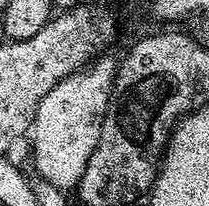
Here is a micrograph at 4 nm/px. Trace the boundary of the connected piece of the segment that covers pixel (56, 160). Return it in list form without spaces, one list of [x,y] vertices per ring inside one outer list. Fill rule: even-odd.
[[[96,58],[82,71],[74,71],[65,81],[53,85],[35,114],[35,167],[37,175],[62,189],[78,188],[85,167],[97,147],[101,125],[115,89],[116,60]]]

